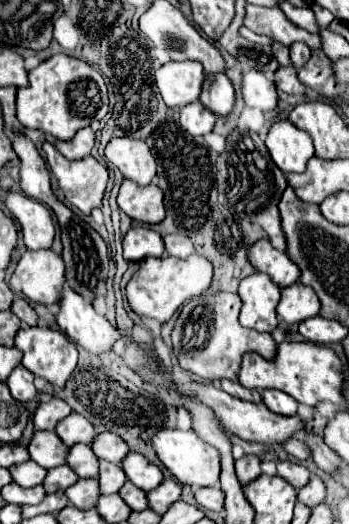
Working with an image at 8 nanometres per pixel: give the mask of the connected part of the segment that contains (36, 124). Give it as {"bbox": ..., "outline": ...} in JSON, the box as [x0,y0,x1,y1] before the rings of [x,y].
{"bbox":[17,54,105,140],"outline":[[[55,54],[29,72],[29,86],[17,90],[17,118],[25,128],[43,130],[57,140],[71,140],[77,130],[91,124],[105,82],[101,74],[85,60]]]}

